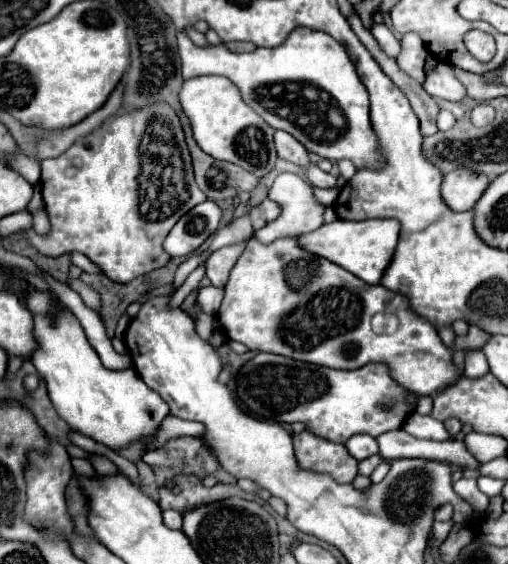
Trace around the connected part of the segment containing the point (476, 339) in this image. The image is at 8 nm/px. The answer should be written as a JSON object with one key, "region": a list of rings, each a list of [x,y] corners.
{"region":[[[470,325],[466,337],[456,337],[454,347],[456,349],[480,349],[490,339],[490,333],[478,329],[476,325]]]}

